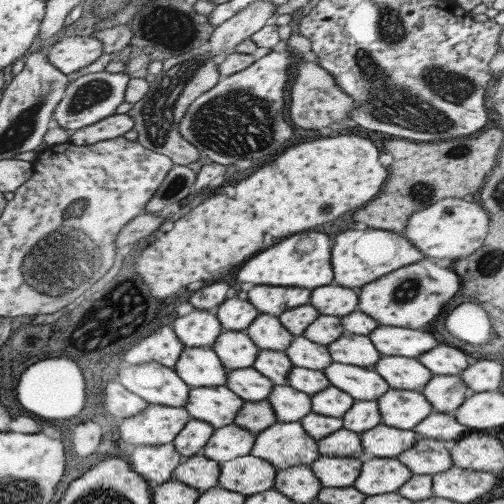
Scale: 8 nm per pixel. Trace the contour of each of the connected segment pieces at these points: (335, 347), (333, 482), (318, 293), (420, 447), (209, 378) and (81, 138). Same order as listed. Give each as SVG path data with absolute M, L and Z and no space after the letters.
M349 334L349 336L341 336L335 342L331 342L327 346L329 356L333 362L341 362L341 364L351 364L351 366L373 366L379 358L377 350L371 346L367 336L357 336L357 334Z
M317 458L311 466L313 475L321 486L353 486L353 480L359 475L361 460L351 458Z
M329 284L329 286L319 286L317 290L311 290L309 304L313 308L317 308L319 314L345 316L345 314L353 312L353 308L357 304L357 296L349 288Z
M418 436L413 447L401 452L397 462L403 464L411 475L435 475L448 470L452 464L450 452L443 447L443 442Z
M183 347L174 371L188 387L223 386L226 383L227 370L210 348Z
M113 113L92 125L73 130L67 141L77 146L83 146L119 136L123 137L132 128L134 128L134 122L129 115Z

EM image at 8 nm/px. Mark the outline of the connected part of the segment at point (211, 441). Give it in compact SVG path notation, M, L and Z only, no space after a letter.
M229 424L225 428L213 430L200 454L218 464L223 463L225 460L233 460L237 456L243 457L249 454L253 440L255 435L251 432Z

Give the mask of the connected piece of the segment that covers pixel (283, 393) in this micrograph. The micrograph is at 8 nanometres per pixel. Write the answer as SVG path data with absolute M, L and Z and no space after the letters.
M273 386L269 398L266 399L269 400L269 404L277 416L276 422L297 422L311 408L309 396L297 392L289 386Z

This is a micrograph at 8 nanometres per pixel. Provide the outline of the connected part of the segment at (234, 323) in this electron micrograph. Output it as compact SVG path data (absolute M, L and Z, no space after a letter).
M229 298L221 302L213 313L223 330L243 331L243 328L247 328L251 320L257 316L257 310L249 302L237 298Z

